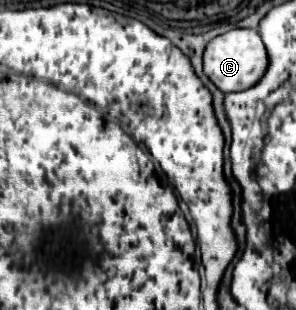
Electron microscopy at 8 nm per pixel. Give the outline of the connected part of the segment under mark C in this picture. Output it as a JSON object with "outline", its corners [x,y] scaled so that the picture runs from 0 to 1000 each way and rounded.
{"outline":[[[818,90],[777,97],[723,123],[689,168],[696,245],[764,303],[851,284],[865,265],[878,265],[899,226],[905,226],[905,168],[872,97],[818,97]]]}

